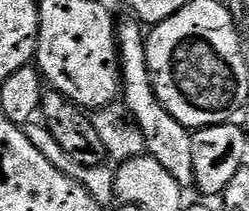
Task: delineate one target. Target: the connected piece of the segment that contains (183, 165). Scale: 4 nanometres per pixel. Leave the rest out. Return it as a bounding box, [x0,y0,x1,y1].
[116,19,195,190]

